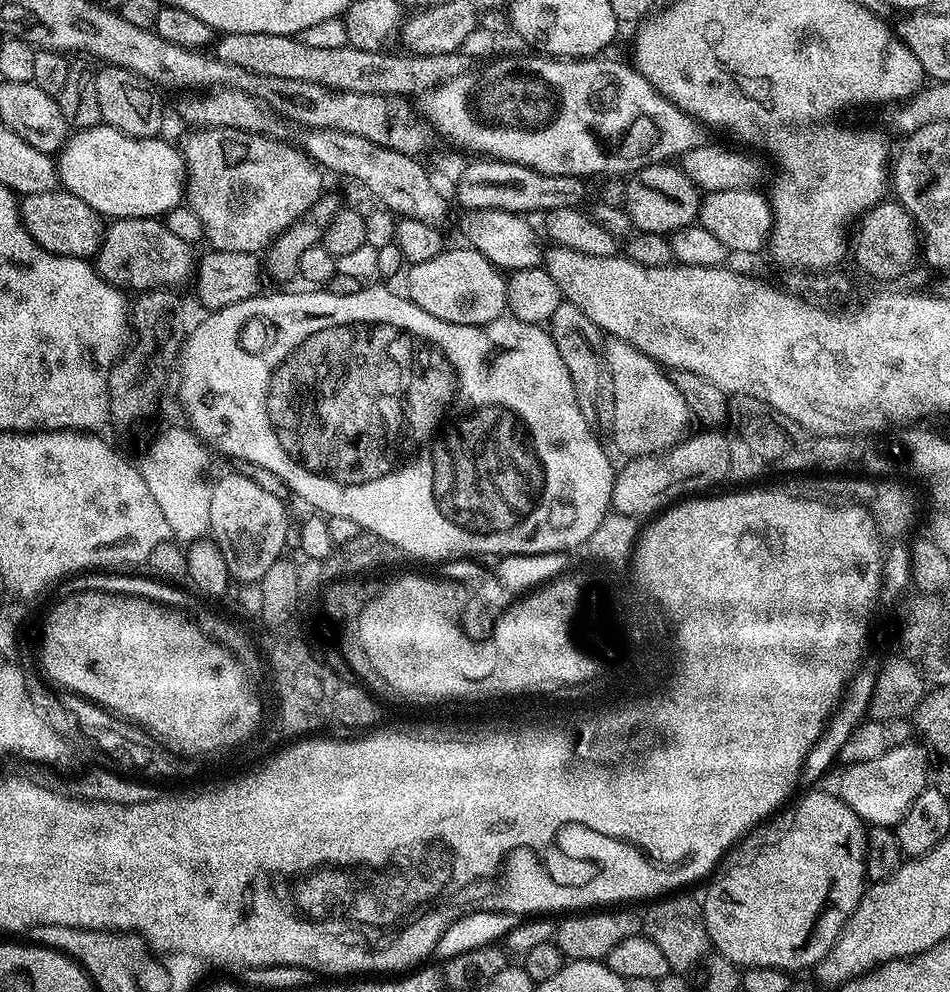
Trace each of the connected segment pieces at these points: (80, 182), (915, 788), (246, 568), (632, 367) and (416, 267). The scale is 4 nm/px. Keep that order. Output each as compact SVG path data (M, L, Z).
M101 123L93 128L81 128L69 135L58 153L56 170L63 191L74 194L104 218L153 218L163 217L171 208L181 207L186 196L186 173L181 149L167 144L164 138L127 136L118 129Z
M909 742L882 754L882 758L874 758L874 762L847 765L840 776L840 799L850 806L850 810L854 810L854 814L865 825L892 828L899 824L900 819L910 810L914 798L918 798L918 794L922 794L922 790L930 784L929 753L921 748L916 742Z
M243 471L232 472L229 476L218 479L212 485L212 498L210 500L210 526L208 531L211 539L215 541L217 550L221 552L229 577L238 580L241 585L255 584L274 565L276 560L285 555L284 543L288 540L288 512L285 501L274 498L274 494L262 490L258 482L254 482Z
M615 338L603 345L602 360L614 382L610 431L617 450L625 452L628 458L655 456L681 443L689 431L690 413L686 399L674 386L667 371L625 340Z
M449 247L440 252L438 258L430 258L430 262L411 265L407 269L406 295L419 308L426 310L426 314L434 314L434 318L442 318L442 322L483 326L505 315L508 282L505 273L488 261L478 249L463 247Z

